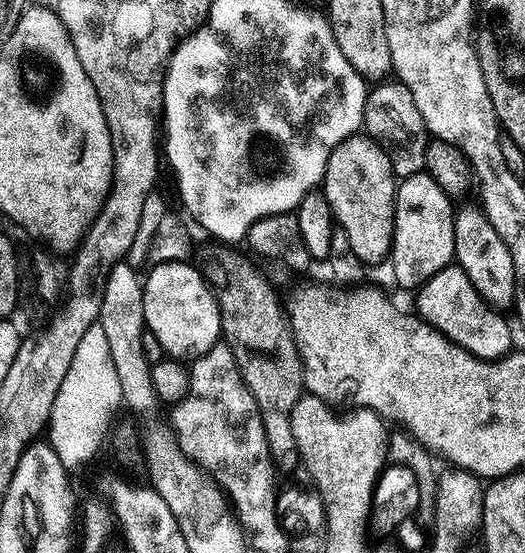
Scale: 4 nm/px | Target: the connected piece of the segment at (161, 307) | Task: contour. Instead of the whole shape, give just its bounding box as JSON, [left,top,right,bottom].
[143,261,222,361]

